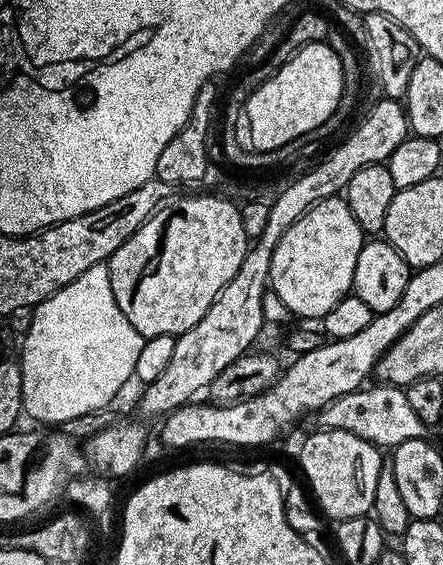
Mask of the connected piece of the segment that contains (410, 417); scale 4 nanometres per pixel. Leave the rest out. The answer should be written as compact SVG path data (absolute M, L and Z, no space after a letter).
M365 385L358 391L346 393L323 407L318 413L319 426L330 431L354 433L354 437L362 437L381 449L395 449L402 445L402 441L425 438L424 423L418 421L418 415L414 413L410 401L406 401L404 388L391 385L372 386Z

